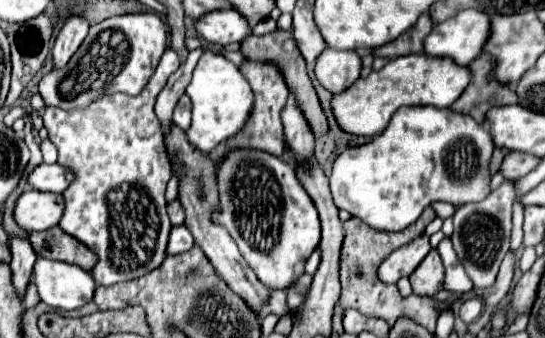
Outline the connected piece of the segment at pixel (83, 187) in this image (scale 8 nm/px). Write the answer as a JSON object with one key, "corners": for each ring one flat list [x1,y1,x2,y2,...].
{"corners":[[166,49,158,69,152,79,144,87,144,91,136,97,114,93,104,95,102,99,90,103,86,109,58,109,46,107,44,111,44,127,48,129,50,141,58,149,58,163,70,167,76,173,72,185,62,193,66,201,66,211,60,219,60,227,84,243,90,251,98,255,96,267,90,271,98,285,110,287,120,281,132,281,148,271,160,267,160,263,168,255,168,237,172,231,172,223,166,213,166,183,172,177,172,163,168,157,168,147,164,143,164,135,160,123,154,115,154,103,158,93,164,89,168,77,180,67,180,59,172,49]]}

